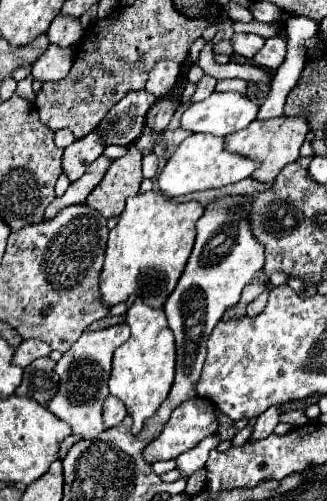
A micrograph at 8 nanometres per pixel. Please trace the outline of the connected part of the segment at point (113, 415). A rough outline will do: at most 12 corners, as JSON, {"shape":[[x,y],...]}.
{"shape":[[116,396],[104,400],[104,426],[112,428],[126,416]]}

